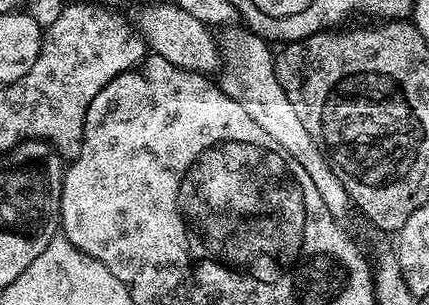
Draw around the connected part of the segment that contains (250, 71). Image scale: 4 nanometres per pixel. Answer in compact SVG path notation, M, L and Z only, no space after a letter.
M238 24L219 31L218 45L220 48L218 71L220 90L226 92L230 100L238 100L246 116L256 121L281 148L286 148L286 152L290 152L290 156L298 160L298 164L302 164L306 176L310 176L314 188L318 188L318 196L322 196L322 204L326 204L326 208L336 219L344 220L348 210L353 209L352 200L348 197L346 188L342 188L342 180L338 180L338 176L332 171L332 166L324 155L324 151L312 139L310 132L306 132L306 127L302 125L298 112L294 112L294 104L290 104L286 92L282 92L282 84L278 84L276 75L273 47L265 39L259 38L251 30Z

